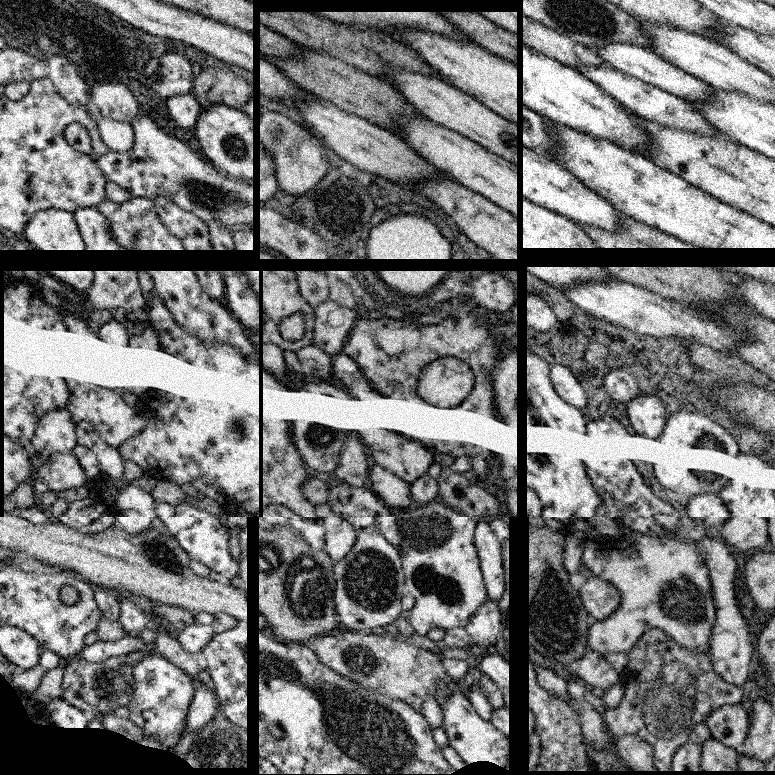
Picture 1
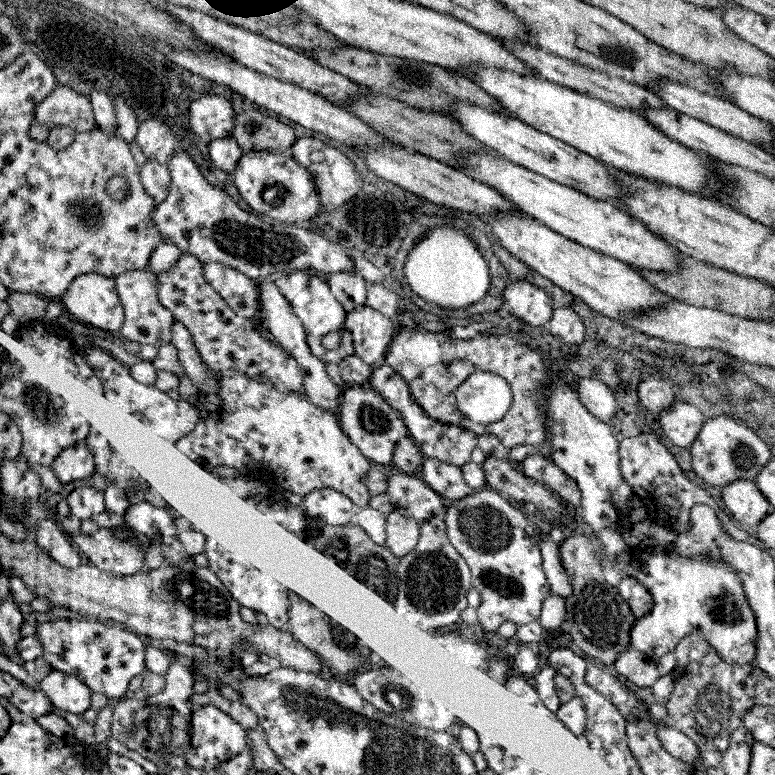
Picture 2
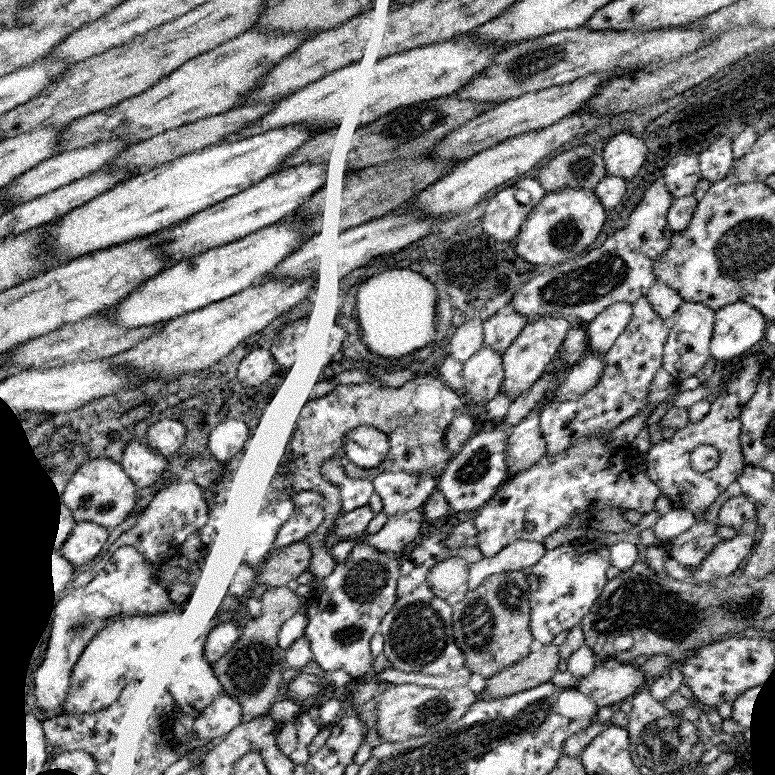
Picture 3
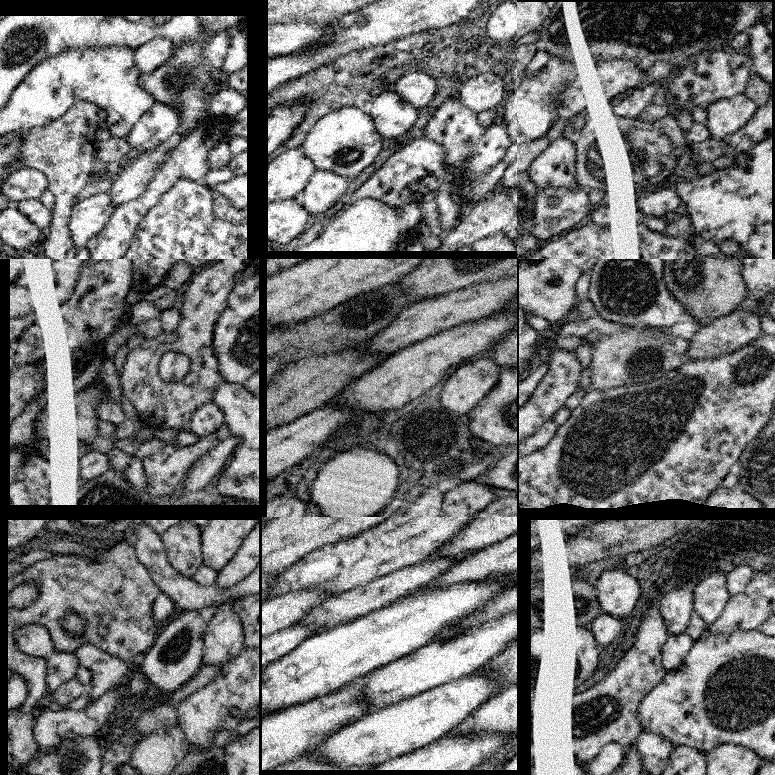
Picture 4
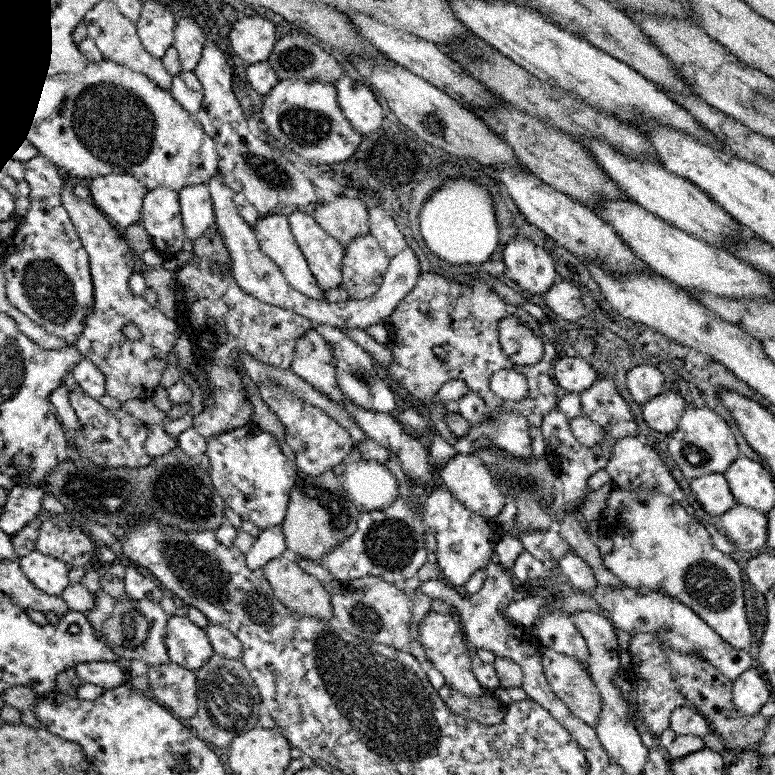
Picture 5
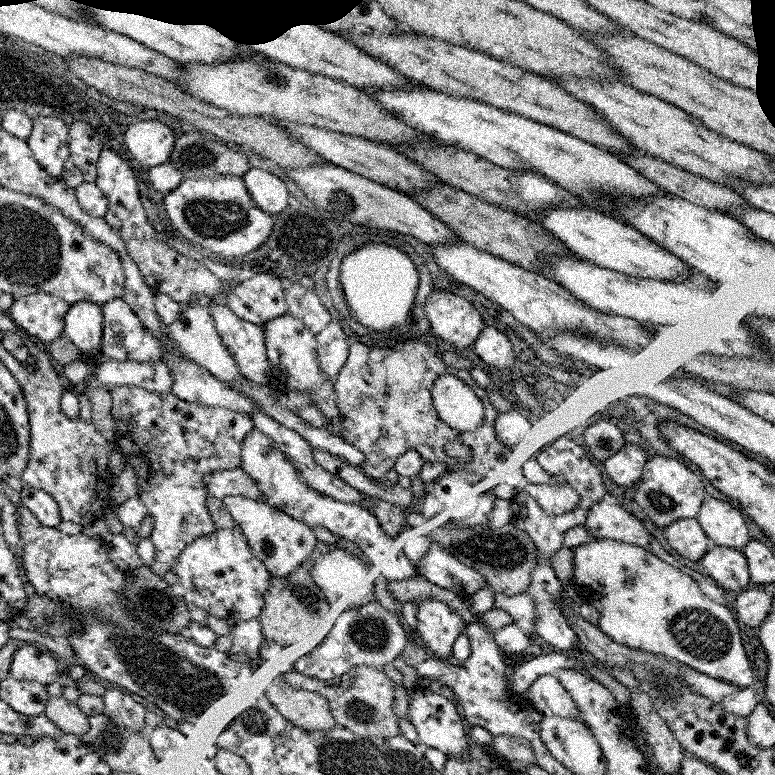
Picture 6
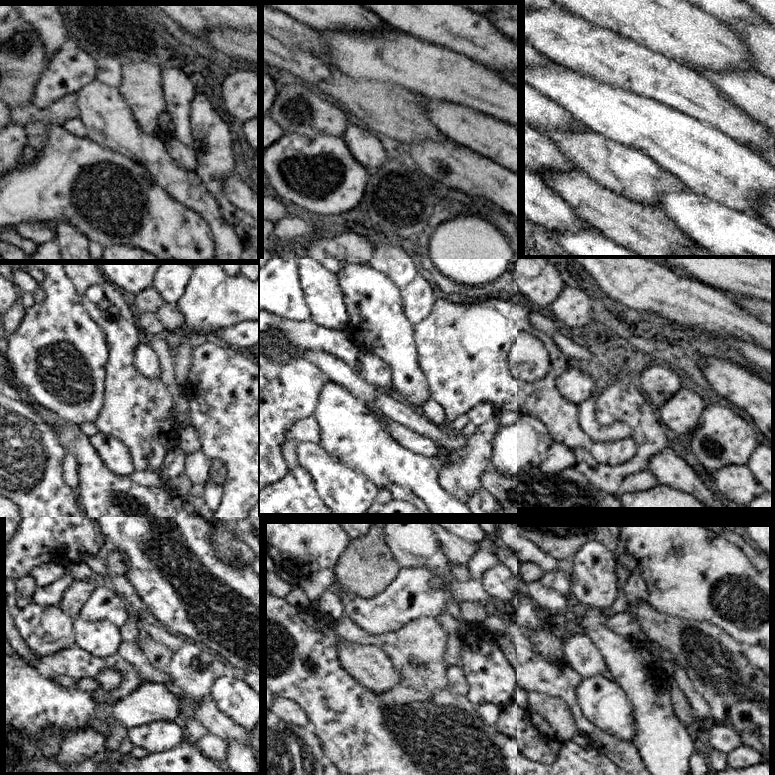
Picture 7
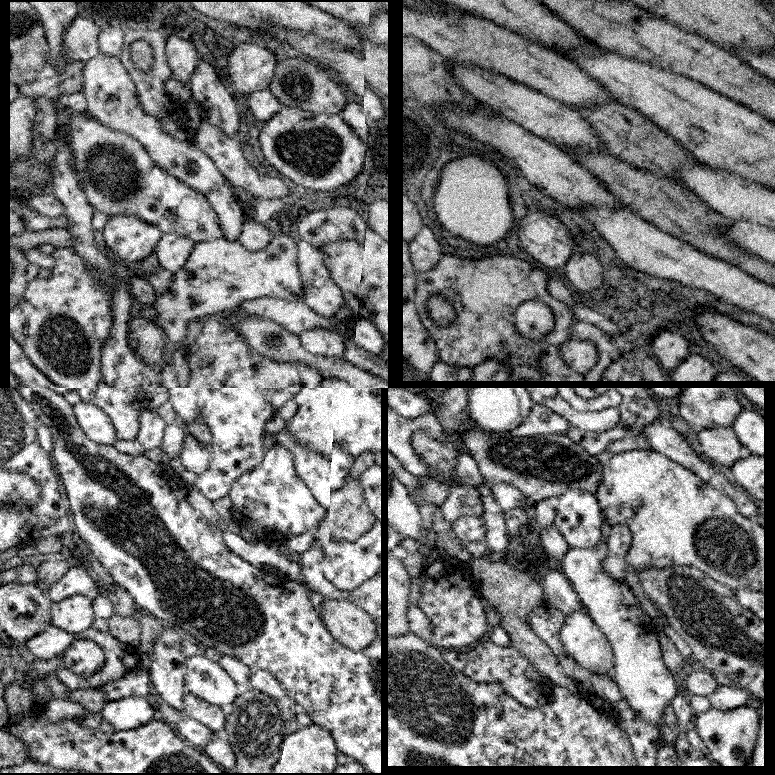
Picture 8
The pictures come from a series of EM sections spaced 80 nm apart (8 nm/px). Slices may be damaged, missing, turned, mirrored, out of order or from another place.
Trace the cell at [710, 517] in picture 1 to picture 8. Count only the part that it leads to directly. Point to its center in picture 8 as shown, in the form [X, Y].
[719, 444]

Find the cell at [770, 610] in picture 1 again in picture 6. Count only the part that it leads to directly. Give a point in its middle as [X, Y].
[754, 606]

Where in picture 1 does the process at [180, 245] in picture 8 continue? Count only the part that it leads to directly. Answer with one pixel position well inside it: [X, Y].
[116, 287]

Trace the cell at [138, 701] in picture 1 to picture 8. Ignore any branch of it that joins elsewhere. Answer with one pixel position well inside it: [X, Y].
[206, 679]

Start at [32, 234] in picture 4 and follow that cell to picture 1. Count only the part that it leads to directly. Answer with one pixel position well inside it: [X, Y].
[718, 761]

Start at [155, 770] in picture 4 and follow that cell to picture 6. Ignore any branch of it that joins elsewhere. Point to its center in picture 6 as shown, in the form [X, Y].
[343, 578]

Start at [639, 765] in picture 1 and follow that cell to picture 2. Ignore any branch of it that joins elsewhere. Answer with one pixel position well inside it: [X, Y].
[674, 741]

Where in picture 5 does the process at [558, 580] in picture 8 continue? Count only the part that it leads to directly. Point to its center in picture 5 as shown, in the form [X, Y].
[556, 632]

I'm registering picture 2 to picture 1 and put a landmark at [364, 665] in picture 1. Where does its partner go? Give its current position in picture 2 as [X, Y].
[406, 703]

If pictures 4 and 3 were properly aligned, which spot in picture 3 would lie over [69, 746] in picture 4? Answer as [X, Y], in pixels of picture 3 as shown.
[365, 569]

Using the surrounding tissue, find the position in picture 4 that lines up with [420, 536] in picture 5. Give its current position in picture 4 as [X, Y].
[599, 272]

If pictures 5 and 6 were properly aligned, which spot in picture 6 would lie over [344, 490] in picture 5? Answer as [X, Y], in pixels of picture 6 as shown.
[315, 583]

